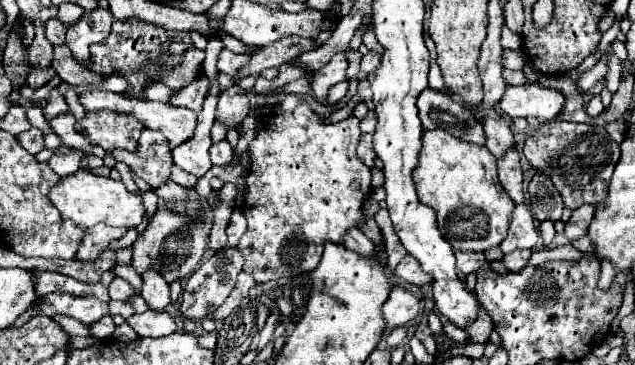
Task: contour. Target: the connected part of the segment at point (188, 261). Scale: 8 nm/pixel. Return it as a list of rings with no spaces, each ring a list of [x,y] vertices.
[[[205,207],[205,221],[193,221],[189,217],[175,215],[167,209],[159,209],[157,215],[149,221],[145,231],[133,243],[133,267],[139,275],[145,271],[161,271],[161,277],[167,283],[181,281],[199,267],[199,259],[207,245],[207,235],[211,231],[211,207]]]

